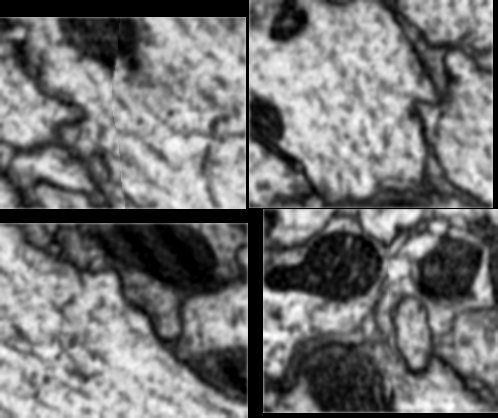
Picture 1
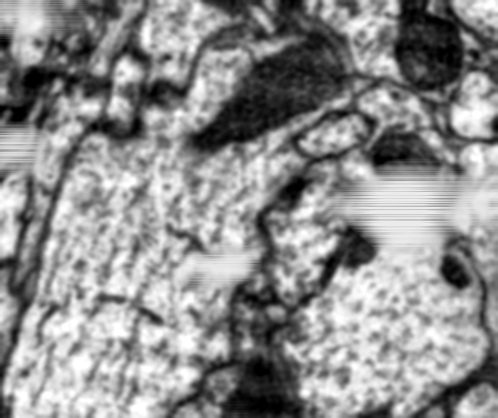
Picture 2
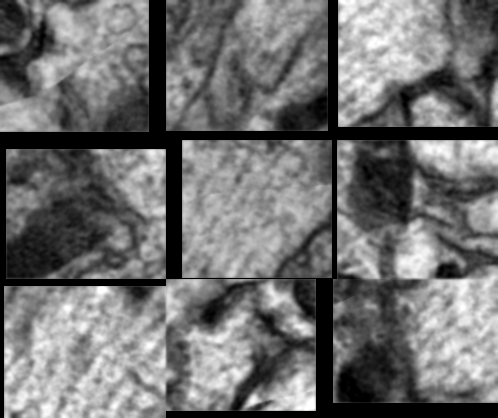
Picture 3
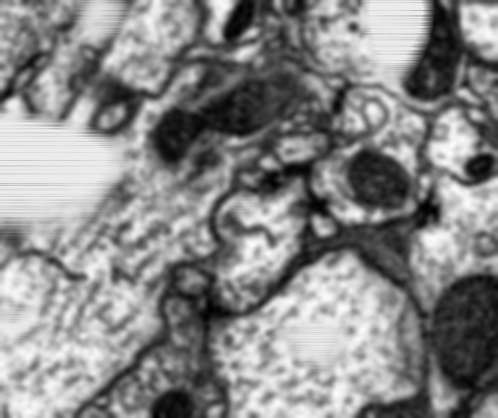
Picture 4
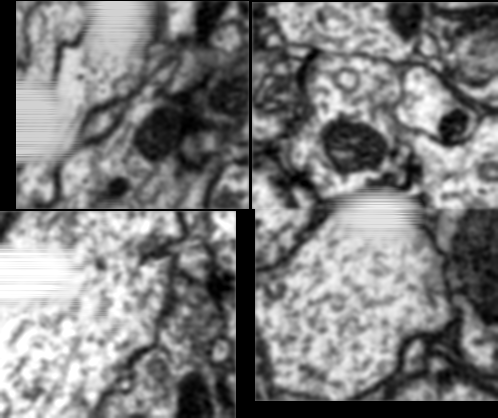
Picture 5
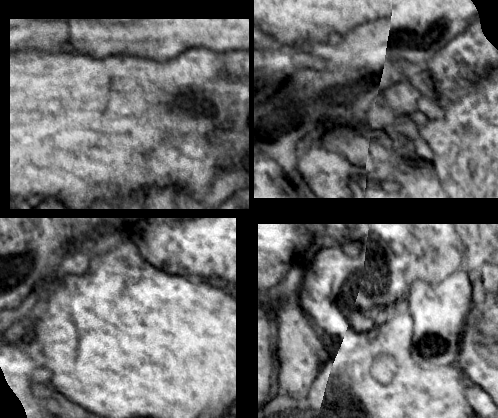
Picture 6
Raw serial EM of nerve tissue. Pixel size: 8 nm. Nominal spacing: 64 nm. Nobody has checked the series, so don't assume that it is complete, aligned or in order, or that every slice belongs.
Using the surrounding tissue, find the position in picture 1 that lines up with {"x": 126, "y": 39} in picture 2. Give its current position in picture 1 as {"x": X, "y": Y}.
{"x": 33, "y": 168}

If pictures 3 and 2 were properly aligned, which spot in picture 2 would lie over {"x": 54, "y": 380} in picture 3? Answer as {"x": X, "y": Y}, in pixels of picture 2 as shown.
{"x": 119, "y": 255}

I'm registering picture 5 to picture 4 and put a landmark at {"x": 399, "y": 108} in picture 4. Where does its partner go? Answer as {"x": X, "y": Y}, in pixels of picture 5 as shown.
{"x": 369, "y": 73}

